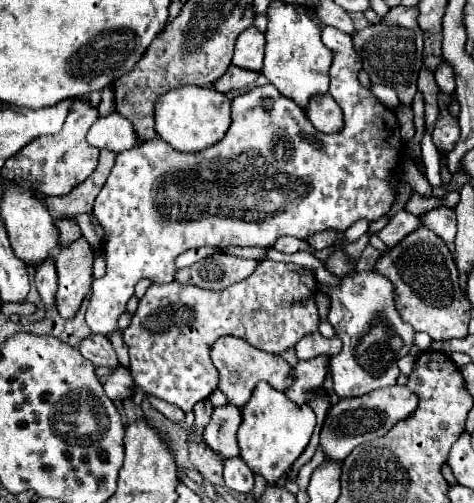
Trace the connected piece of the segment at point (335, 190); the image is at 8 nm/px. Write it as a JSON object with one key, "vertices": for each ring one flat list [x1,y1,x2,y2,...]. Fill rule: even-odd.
{"vertices":[[325,27,322,30,321,38,323,43,331,49,333,55,333,65,329,69,329,77,331,77,331,87,329,87,329,93,333,95,333,99,337,101,337,105,341,107,343,111,343,129,337,131,337,133,321,133,317,129,313,129,313,125,307,121,307,115,303,109,299,109,299,105,295,101,289,101,287,97,283,97,273,85,263,85,263,87,257,87,257,89,251,89,239,97,235,97,231,101,231,117,233,117,233,123,227,131,227,135,213,147,205,149,205,151,199,151,199,153,181,153,181,151,175,151,171,149,165,141,161,141,159,137,153,139,153,141,147,141,145,145,137,145,129,151,123,151,117,155,117,161,101,189,101,193,97,195,95,199,95,205,93,205,93,213,95,217,99,219,99,223,103,225,103,229,107,231,107,243,105,243,105,261,107,261,107,273,101,277,101,279,95,279,93,281,93,295,91,295,91,301,89,301,89,307,87,307,87,313,85,313,85,319,87,319,87,325,93,333,101,333,101,335,107,335,111,331,115,331,117,327,117,319,119,315,125,311,125,305,129,301,129,297,133,295,133,287,139,279,151,279,153,283,169,283,173,281,173,273,175,273,175,257,187,249,193,249,193,247,219,247,219,249,225,249,229,245,239,245,239,247,273,247,275,241,283,235,291,235,291,237,297,237,297,239,309,239,311,235,319,233,319,231,325,231,325,229,335,229,339,233,343,233,347,227,351,227,355,221,359,219,367,219,367,221,377,221,381,219,383,215,389,213,393,201,395,201,395,179,397,179,397,167,401,163,401,151,403,151,403,141,401,141,401,135,399,135,399,119,395,115,395,111,387,109,385,105,381,105,381,101,377,101,377,97,373,97,369,93,369,89,365,89,361,85,359,79,357,79,357,73,362,69,362,60,357,57,355,49,353,49,353,43,351,43,351,35,343,33,335,27]]}

